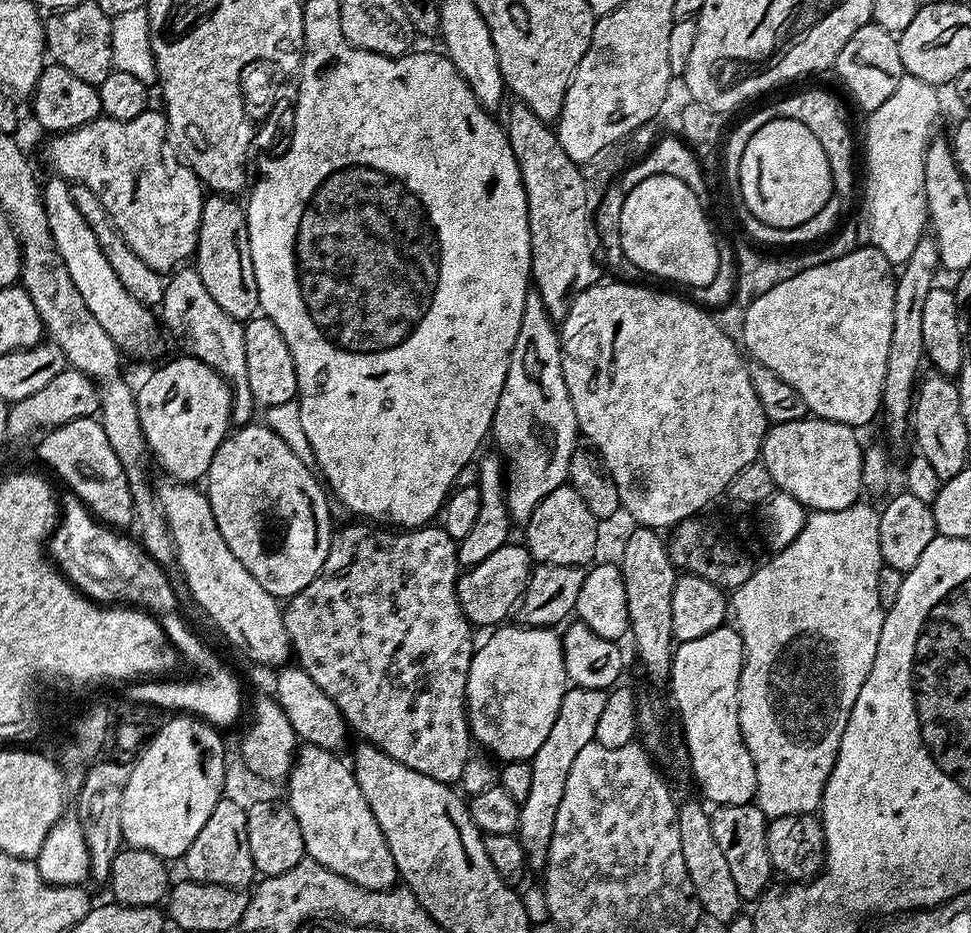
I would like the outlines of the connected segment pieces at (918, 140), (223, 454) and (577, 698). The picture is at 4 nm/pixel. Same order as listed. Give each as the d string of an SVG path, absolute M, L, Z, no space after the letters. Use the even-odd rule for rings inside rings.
M905 74L894 94L867 117L869 245L884 254L893 266L908 261L930 224L924 189L924 151L934 139L932 127L940 112L940 96L936 92L937 85Z
M260 422L229 431L210 462L207 484L210 510L214 510L214 522L222 538L226 538L230 554L234 554L234 558L238 558L238 562L242 562L242 566L246 566L246 570L258 578L258 586L262 586L262 590L277 598L287 598L314 582L322 570L322 562L326 562L334 535L332 512L328 509L330 496L317 473L305 466L295 456L294 450L290 450L290 446L278 438L278 434Z
M575 686L569 687L568 693L562 698L562 706L558 710L558 718L554 718L554 727L550 729L550 735L546 742L538 746L536 753L530 761L532 773L530 774L530 795L526 802L520 805L520 827L518 835L522 846L528 855L528 867L532 870L543 869L548 860L550 850L550 838L554 834L554 818L558 818L558 806L562 803L562 794L566 791L566 778L570 774L570 766L574 766L574 758L582 751L582 746L593 743L596 738L596 727L602 709L606 707L608 692L602 689L584 689Z

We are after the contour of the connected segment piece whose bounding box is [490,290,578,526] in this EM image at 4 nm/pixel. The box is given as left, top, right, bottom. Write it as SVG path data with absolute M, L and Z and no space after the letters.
M536 291L526 294L526 306L522 306L522 326L518 326L518 338L514 338L514 350L508 359L506 382L502 386L502 394L498 398L498 406L494 410L491 443L496 443L498 453L506 473L506 495L508 498L508 514L520 526L527 525L530 514L534 514L534 506L550 494L550 490L560 487L568 479L570 454L574 454L578 443L578 429L574 402L570 402L570 390L566 390L566 378L562 370L562 336L556 333L557 325L550 318L546 306L542 306L542 298Z

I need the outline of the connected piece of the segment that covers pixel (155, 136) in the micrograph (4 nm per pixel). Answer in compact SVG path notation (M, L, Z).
M146 110L138 114L138 118L129 120L112 120L101 115L99 120L86 122L86 126L78 126L69 132L57 132L45 146L44 156L52 167L51 171L61 180L85 184L94 190L116 233L128 243L134 254L138 254L138 258L142 258L142 262L146 262L146 266L161 274L171 274L196 255L206 192L200 189L200 180L192 173L195 171L182 163L170 143L167 116L163 111L152 111Z

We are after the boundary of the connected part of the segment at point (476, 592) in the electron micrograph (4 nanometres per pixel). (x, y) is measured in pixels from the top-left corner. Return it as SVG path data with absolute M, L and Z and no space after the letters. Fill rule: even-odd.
M509 542L503 544L494 554L482 558L473 568L461 571L456 581L456 597L460 608L469 624L492 624L500 626L505 623L508 615L513 615L514 609L524 597L528 579L532 577L534 561L523 543Z

